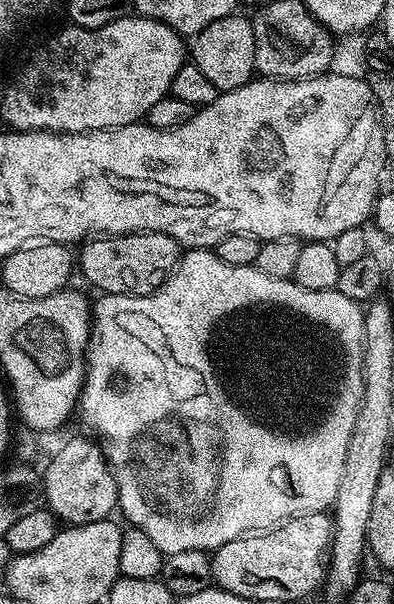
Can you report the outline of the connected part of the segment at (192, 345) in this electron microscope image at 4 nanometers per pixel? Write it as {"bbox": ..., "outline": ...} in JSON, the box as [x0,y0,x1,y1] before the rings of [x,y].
{"bbox":[81,249,364,556],"outline":[[[191,249],[191,250],[188,250],[188,251],[187,251],[187,252],[186,252],[186,254],[184,254],[184,255],[183,255],[183,256],[182,256],[182,258],[180,258],[180,260],[179,260],[179,263],[178,263],[178,264],[177,264],[177,265],[176,265],[176,266],[175,266],[175,271],[174,271],[174,273],[172,273],[172,274],[171,274],[171,276],[170,276],[170,277],[168,277],[168,279],[167,279],[167,282],[166,282],[166,283],[164,283],[164,284],[163,284],[163,286],[162,286],[162,287],[160,287],[160,288],[159,288],[159,290],[158,290],[158,291],[154,291],[154,293],[153,293],[153,294],[151,294],[151,295],[108,295],[108,294],[106,294],[106,293],[103,293],[103,294],[100,294],[100,295],[99,295],[99,296],[98,296],[98,298],[99,298],[99,300],[98,300],[98,299],[97,299],[97,298],[96,298],[96,299],[95,299],[95,300],[94,300],[94,303],[93,303],[93,342],[92,342],[92,343],[91,343],[91,344],[90,344],[90,347],[89,347],[89,362],[88,362],[88,365],[87,365],[87,378],[86,378],[86,380],[85,380],[85,382],[84,382],[84,384],[83,384],[83,393],[82,393],[82,396],[81,396],[81,411],[84,411],[84,413],[85,413],[85,414],[87,414],[87,419],[88,419],[88,421],[89,421],[89,422],[91,422],[91,423],[92,423],[92,425],[93,425],[93,426],[95,426],[95,427],[96,427],[96,429],[97,429],[97,430],[99,430],[99,431],[100,431],[100,433],[101,433],[101,434],[103,434],[103,435],[104,435],[104,437],[105,437],[105,438],[107,438],[107,439],[108,439],[108,441],[109,441],[109,442],[111,442],[111,455],[110,455],[110,451],[109,451],[109,462],[110,462],[110,464],[111,464],[111,470],[112,470],[112,471],[114,471],[114,473],[115,473],[115,480],[116,480],[116,481],[117,481],[117,489],[118,489],[118,490],[119,490],[119,505],[118,505],[118,510],[119,510],[119,511],[120,511],[120,512],[122,512],[122,511],[123,511],[123,515],[124,515],[124,517],[125,517],[125,518],[127,518],[127,519],[128,519],[128,521],[129,521],[129,522],[131,522],[131,523],[128,523],[128,524],[130,524],[130,526],[131,526],[131,527],[132,527],[132,528],[134,528],[134,530],[137,530],[137,531],[140,531],[140,532],[141,532],[141,533],[145,533],[145,537],[149,537],[149,541],[153,541],[153,545],[157,545],[157,549],[158,549],[158,550],[159,550],[159,551],[162,551],[162,552],[163,552],[163,554],[164,554],[164,556],[168,556],[168,555],[172,555],[172,554],[173,554],[173,553],[185,553],[185,552],[186,552],[186,551],[206,551],[206,552],[208,552],[208,553],[211,553],[211,552],[214,552],[214,550],[215,550],[215,548],[217,548],[217,547],[220,547],[220,546],[221,546],[221,545],[225,545],[225,544],[226,544],[226,543],[228,543],[228,542],[229,542],[229,541],[233,541],[233,540],[234,540],[234,539],[241,539],[241,538],[243,538],[243,536],[245,536],[245,535],[253,535],[253,534],[256,534],[256,533],[266,533],[266,532],[268,532],[268,531],[273,531],[273,530],[276,530],[276,528],[278,528],[278,527],[279,527],[279,526],[280,526],[280,525],[283,525],[283,524],[286,524],[286,523],[287,523],[287,522],[288,522],[288,521],[290,521],[290,520],[293,520],[293,519],[300,519],[300,518],[301,518],[301,517],[302,517],[302,515],[312,515],[312,514],[313,514],[313,513],[317,513],[317,512],[318,512],[318,511],[327,511],[327,510],[328,510],[328,509],[331,509],[331,508],[334,508],[334,505],[335,505],[335,498],[336,498],[336,497],[337,497],[337,493],[338,493],[338,492],[339,492],[339,490],[340,490],[340,489],[341,489],[341,473],[345,473],[345,455],[346,455],[346,454],[347,454],[347,453],[349,453],[349,443],[350,443],[350,441],[351,441],[351,438],[352,438],[352,437],[353,437],[353,431],[354,431],[354,429],[355,429],[355,426],[356,426],[356,425],[357,425],[357,417],[358,417],[358,416],[359,416],[359,410],[360,410],[360,409],[361,409],[361,407],[362,407],[362,405],[363,405],[363,313],[364,313],[364,308],[363,308],[363,307],[362,307],[362,306],[360,306],[360,304],[358,304],[358,303],[355,303],[355,302],[353,302],[353,301],[352,301],[352,299],[350,299],[350,298],[349,298],[349,297],[345,297],[345,293],[341,293],[341,292],[340,292],[340,291],[337,291],[337,290],[333,290],[333,291],[318,291],[318,290],[317,290],[317,289],[305,289],[305,288],[304,288],[304,287],[302,287],[302,285],[300,285],[300,283],[297,283],[297,282],[295,282],[295,280],[294,280],[294,278],[290,278],[290,279],[278,279],[278,278],[277,278],[277,277],[269,277],[269,273],[265,273],[265,272],[264,272],[264,271],[260,271],[260,270],[259,270],[259,268],[258,268],[258,267],[256,267],[256,266],[254,266],[254,265],[252,265],[252,266],[250,266],[250,267],[238,267],[238,266],[237,266],[237,265],[225,265],[225,261],[221,261],[221,260],[220,260],[220,259],[218,259],[218,257],[216,257],[216,255],[215,255],[215,252],[214,252],[214,250],[211,250],[211,249]]]}

